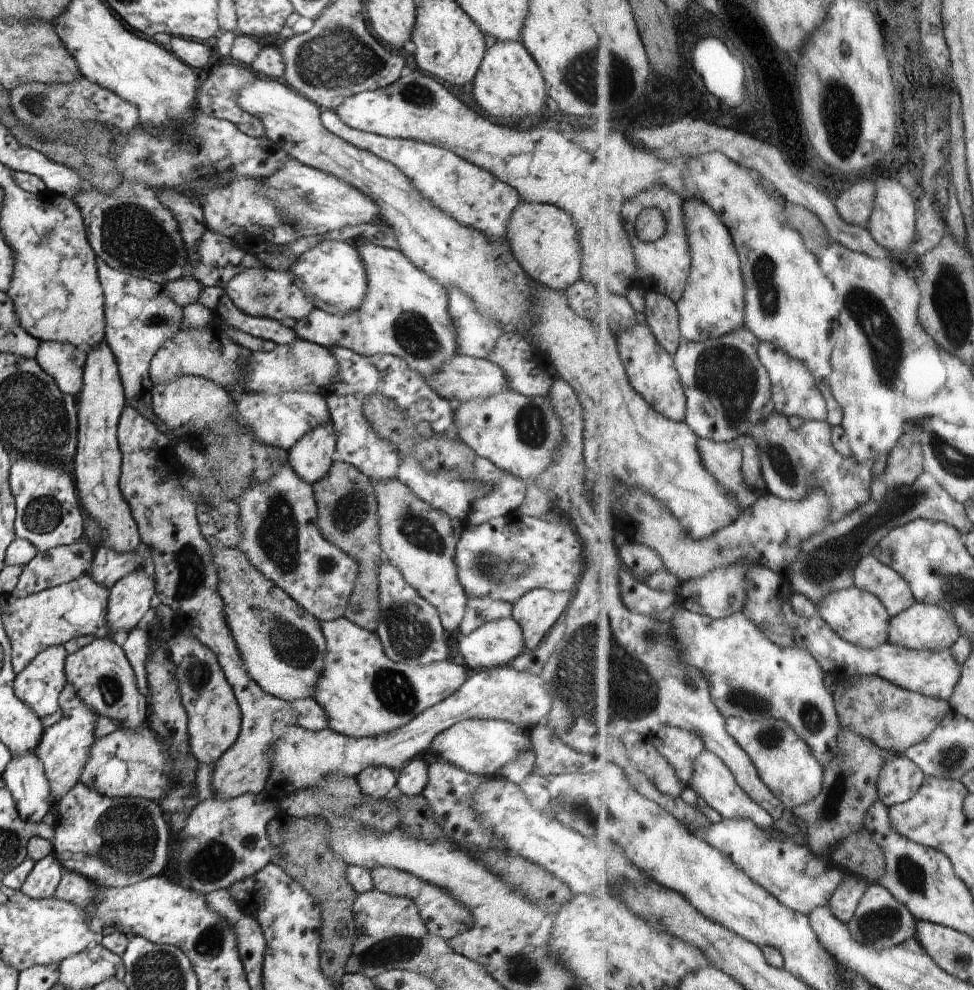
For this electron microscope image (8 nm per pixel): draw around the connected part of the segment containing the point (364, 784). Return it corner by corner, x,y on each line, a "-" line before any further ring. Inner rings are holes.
369,767
356,777
362,794
374,800
385,799
396,791
397,779
386,767

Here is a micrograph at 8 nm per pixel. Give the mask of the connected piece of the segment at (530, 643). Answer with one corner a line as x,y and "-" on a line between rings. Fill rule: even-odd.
536,589
525,593
511,608
511,618
520,626
526,650
535,650
562,617
573,600
572,592
554,593

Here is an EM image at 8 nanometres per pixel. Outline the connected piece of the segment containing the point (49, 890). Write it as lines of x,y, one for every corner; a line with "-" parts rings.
52,852
35,862
34,868
22,884
21,892
34,899
52,898
64,872
60,860

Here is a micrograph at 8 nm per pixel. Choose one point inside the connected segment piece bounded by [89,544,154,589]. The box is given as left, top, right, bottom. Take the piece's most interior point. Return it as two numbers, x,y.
108,566

